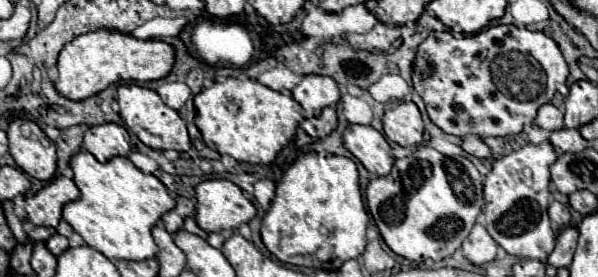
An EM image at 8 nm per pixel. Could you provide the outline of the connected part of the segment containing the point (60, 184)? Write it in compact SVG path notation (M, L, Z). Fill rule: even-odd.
M56 177L52 183L42 187L36 195L24 197L24 207L28 219L34 225L58 227L62 219L62 209L66 203L72 203L80 197L80 189L68 177Z

